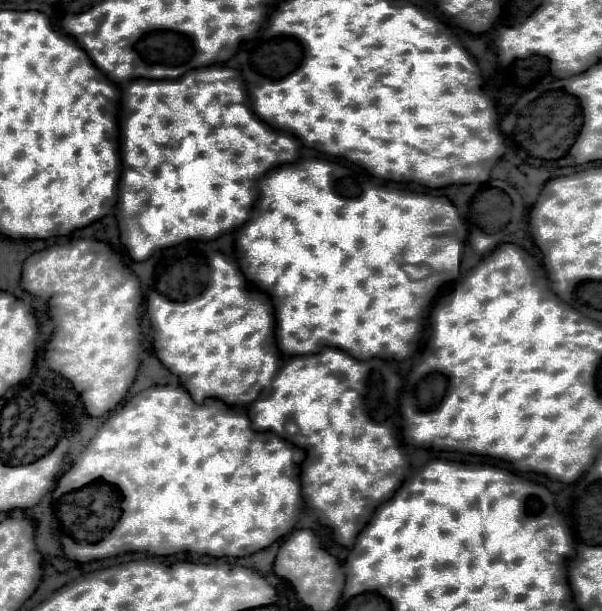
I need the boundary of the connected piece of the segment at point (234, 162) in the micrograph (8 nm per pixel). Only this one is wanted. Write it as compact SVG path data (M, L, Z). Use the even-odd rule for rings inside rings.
M222 67L192 69L192 73L186 73L184 77L176 79L176 81L144 81L144 79L132 81L124 91L124 103L122 103L122 111L120 111L120 127L122 127L122 165L124 165L122 187L120 187L120 205L118 205L120 239L126 245L128 255L134 261L144 261L156 249L180 245L180 241L198 239L198 237L216 239L222 233L228 233L228 231L244 225L252 213L252 205L256 205L256 197L260 197L258 181L268 173L268 169L278 167L282 163L296 161L296 151L298 151L298 141L294 141L292 135L286 135L286 133L280 133L278 129L268 127L264 121L260 121L254 115L238 71L234 71L234 69L226 71Z

